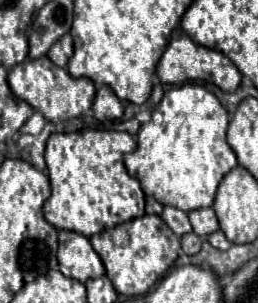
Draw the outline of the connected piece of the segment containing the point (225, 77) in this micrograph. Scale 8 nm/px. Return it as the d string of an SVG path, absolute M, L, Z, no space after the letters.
M176 27L172 31L170 43L168 43L158 67L156 67L156 73L162 79L162 83L168 83L168 85L180 85L186 81L208 81L208 83L214 83L216 87L220 87L222 91L236 91L240 81L242 81L238 67L230 59L226 59L226 55L194 43L182 31L182 27Z

